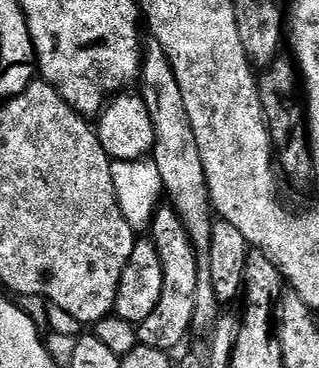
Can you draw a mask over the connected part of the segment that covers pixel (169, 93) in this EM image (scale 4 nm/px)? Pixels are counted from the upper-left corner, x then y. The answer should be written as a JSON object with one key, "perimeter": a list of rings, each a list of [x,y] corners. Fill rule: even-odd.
{"perimeter":[[[153,39],[146,42],[143,50],[143,65],[139,69],[138,84],[143,85],[141,96],[153,119],[153,131],[155,132],[153,159],[157,163],[157,171],[161,171],[163,192],[170,206],[175,208],[185,223],[185,229],[189,231],[191,242],[199,254],[194,328],[196,330],[205,328],[204,330],[206,330],[208,327],[214,326],[221,313],[219,300],[213,291],[213,275],[209,273],[213,224],[211,195],[205,179],[205,167],[201,163],[201,151],[197,151],[197,139],[193,135],[193,126],[189,123],[189,115],[185,111],[185,98],[181,95],[181,86],[177,83],[177,75],[173,75],[173,67],[169,63],[165,51],[161,51],[161,43],[157,43]]]}

